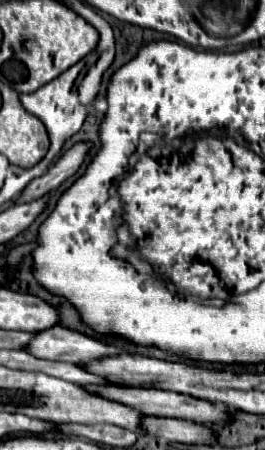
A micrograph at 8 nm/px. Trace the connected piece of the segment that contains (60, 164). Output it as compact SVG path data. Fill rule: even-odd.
M77 142L75 146L71 146L49 170L47 174L43 174L41 178L35 178L27 190L17 198L17 202L29 202L35 200L43 194L47 194L49 190L55 190L61 182L65 182L69 176L73 176L79 166L83 164L85 156L89 154L89 144L87 142Z

